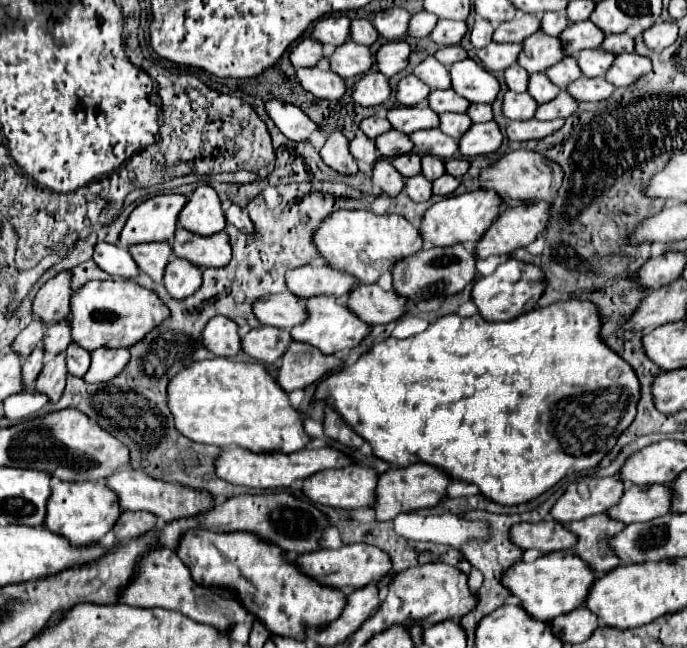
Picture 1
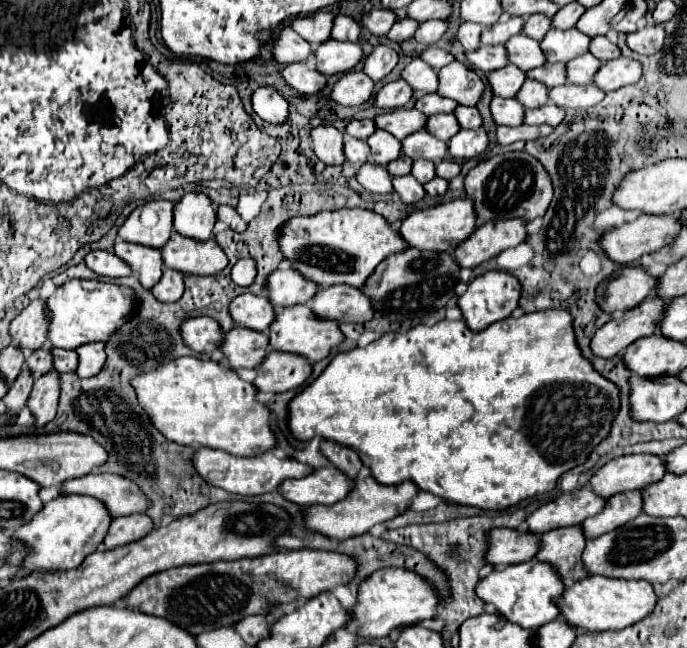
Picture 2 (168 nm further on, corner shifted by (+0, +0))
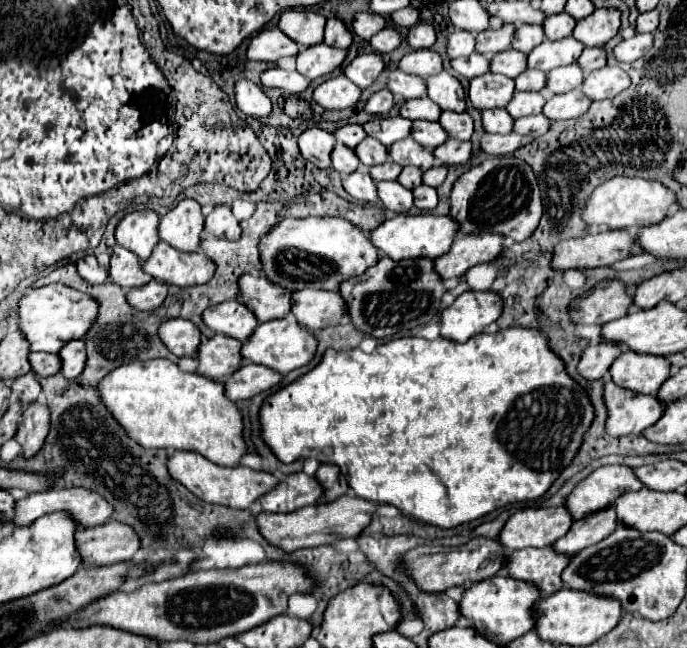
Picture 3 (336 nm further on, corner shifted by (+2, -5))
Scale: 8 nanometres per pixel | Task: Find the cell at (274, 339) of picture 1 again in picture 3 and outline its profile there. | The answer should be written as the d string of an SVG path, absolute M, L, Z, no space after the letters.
M213 335L199 345L195 359L199 363L199 375L221 381L241 367L241 341L225 335Z

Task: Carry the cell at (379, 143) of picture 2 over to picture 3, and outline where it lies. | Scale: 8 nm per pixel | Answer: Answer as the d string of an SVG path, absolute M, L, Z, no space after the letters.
M367 137L367 139L363 139L363 143L359 147L355 147L355 155L359 157L359 161L363 165L373 167L373 165L387 161L387 147L383 147L377 139Z

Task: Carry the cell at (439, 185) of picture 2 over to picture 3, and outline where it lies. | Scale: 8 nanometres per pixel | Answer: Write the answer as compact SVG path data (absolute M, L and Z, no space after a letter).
M429 185L413 189L413 197L415 197L415 207L421 211L433 211L437 207L437 191Z

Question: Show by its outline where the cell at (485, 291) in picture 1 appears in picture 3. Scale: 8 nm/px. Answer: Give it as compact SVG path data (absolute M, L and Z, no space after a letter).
M465 291L441 313L441 337L449 341L469 341L483 327L497 321L503 299L491 291Z

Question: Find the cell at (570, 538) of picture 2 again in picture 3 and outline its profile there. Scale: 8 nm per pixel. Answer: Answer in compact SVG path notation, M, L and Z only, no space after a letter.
M543 547L511 551L507 553L503 567L507 569L509 577L535 585L541 595L553 595L555 591L563 589L561 571L567 567L567 563L567 555L559 555L551 547Z

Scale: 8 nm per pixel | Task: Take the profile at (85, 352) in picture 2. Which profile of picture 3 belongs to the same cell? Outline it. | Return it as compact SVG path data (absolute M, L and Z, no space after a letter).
M81 339L69 341L59 351L59 359L61 359L61 375L65 375L67 379L75 379L85 367L85 345L83 345L83 341Z

